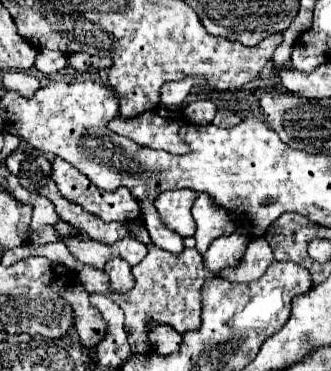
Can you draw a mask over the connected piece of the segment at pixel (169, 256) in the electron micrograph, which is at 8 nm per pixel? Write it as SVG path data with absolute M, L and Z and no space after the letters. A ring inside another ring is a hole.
M129 225L129 233L135 233L137 241L147 243L149 253L137 265L137 271L133 271L137 285L127 295L116 295L111 291L109 277L105 271L75 271L75 273L87 293L103 293L105 297L111 297L111 301L115 301L123 309L129 345L133 349L133 353L145 355L145 353L149 353L149 345L147 345L149 321L155 325L169 325L177 333L185 333L189 329L199 329L199 325L201 325L201 287L203 287L205 279L213 273L207 271L207 267L203 265L203 257L197 249L185 249L183 255L173 255L173 253L167 253L167 251L151 245L151 237L145 227Z

